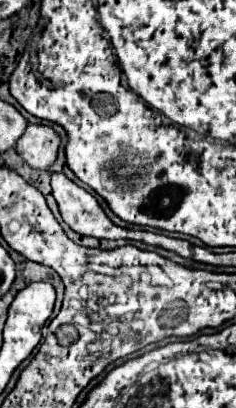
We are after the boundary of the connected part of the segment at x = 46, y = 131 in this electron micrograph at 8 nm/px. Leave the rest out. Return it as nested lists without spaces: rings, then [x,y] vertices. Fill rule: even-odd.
[[[28,125],[16,143],[18,155],[32,169],[50,169],[58,157],[60,135],[50,125]]]

